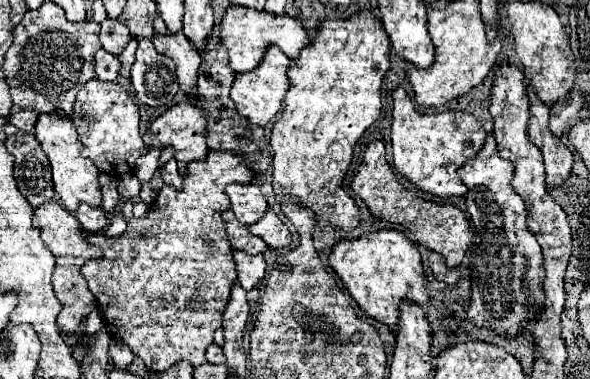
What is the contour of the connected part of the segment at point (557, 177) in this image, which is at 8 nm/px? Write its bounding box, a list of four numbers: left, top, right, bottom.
[527,86,573,186]

